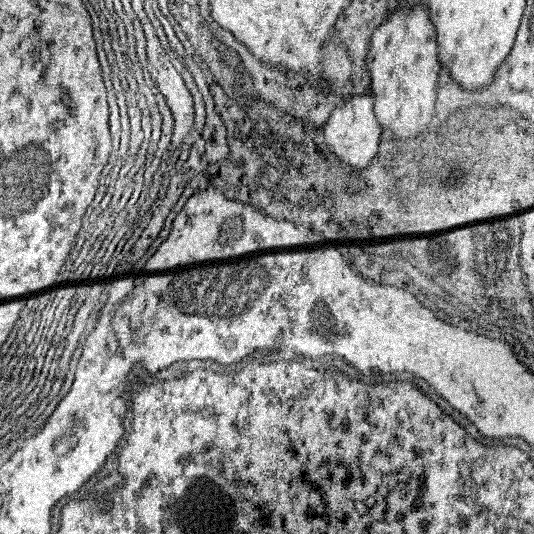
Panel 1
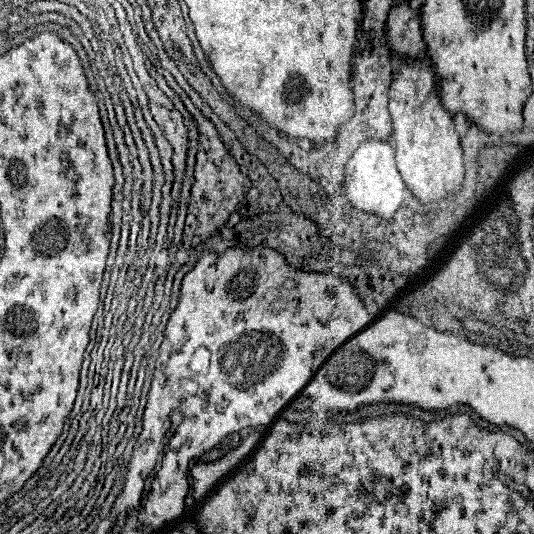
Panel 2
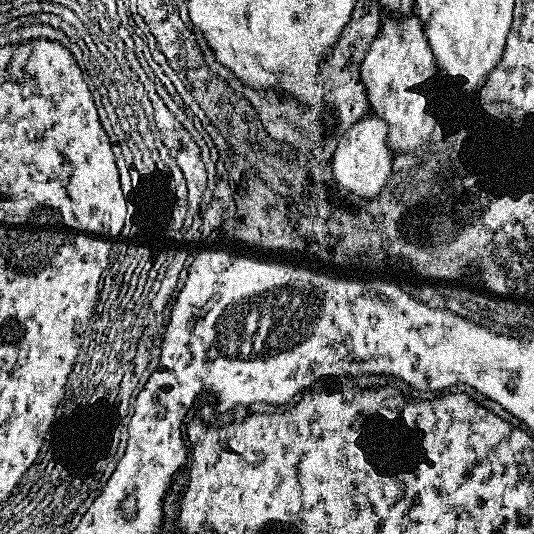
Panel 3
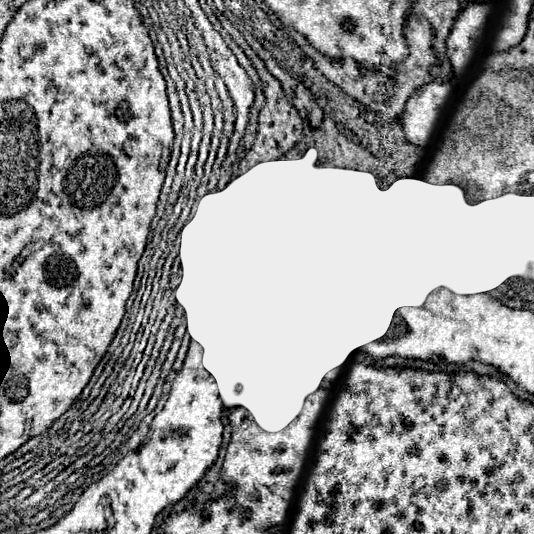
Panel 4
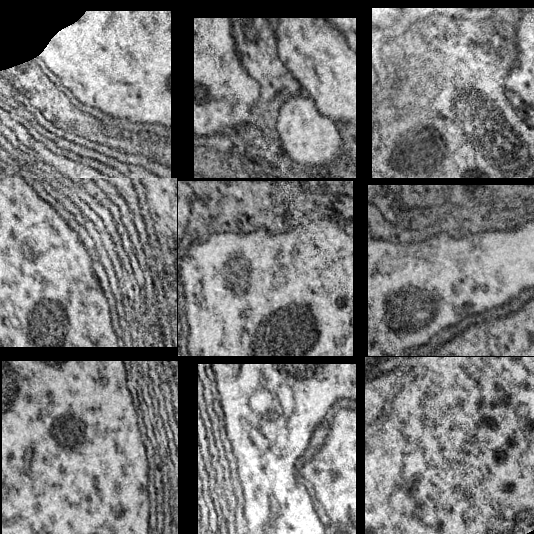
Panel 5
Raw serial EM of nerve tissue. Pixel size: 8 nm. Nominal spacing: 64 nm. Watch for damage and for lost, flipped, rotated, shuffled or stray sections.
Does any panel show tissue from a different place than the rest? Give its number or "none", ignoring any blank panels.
none

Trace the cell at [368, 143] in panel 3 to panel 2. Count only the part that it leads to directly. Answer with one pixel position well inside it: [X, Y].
[374, 185]

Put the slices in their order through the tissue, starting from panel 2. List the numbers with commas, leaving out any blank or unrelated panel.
2, 5, 4, 1, 3

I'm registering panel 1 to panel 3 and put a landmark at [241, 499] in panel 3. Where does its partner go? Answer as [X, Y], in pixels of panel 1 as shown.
[175, 452]

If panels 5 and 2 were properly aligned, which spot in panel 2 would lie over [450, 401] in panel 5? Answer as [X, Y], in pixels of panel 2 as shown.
[339, 471]

